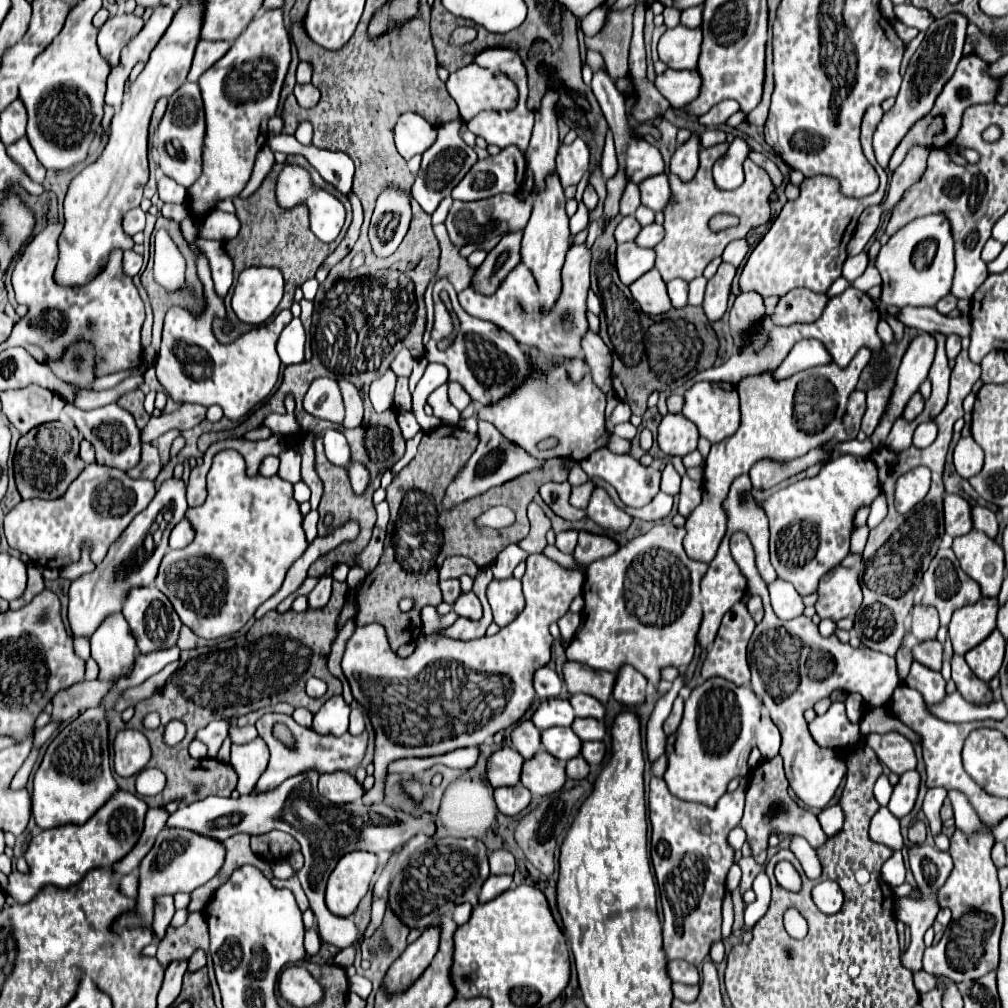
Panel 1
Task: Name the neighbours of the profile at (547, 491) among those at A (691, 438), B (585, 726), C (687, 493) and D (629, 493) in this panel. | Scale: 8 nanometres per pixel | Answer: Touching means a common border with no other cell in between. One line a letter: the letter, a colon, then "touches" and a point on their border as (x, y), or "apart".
A: apart
B: apart
C: apart
D: apart

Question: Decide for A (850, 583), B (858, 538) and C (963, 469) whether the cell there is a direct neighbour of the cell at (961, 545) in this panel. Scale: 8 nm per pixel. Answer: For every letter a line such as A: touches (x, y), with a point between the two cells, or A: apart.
A: apart
B: apart
C: apart

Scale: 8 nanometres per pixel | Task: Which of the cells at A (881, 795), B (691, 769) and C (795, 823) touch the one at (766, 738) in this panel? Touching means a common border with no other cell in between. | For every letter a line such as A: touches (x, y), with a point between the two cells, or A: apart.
A: apart
B: touches (757, 726)
C: touches (771, 758)

